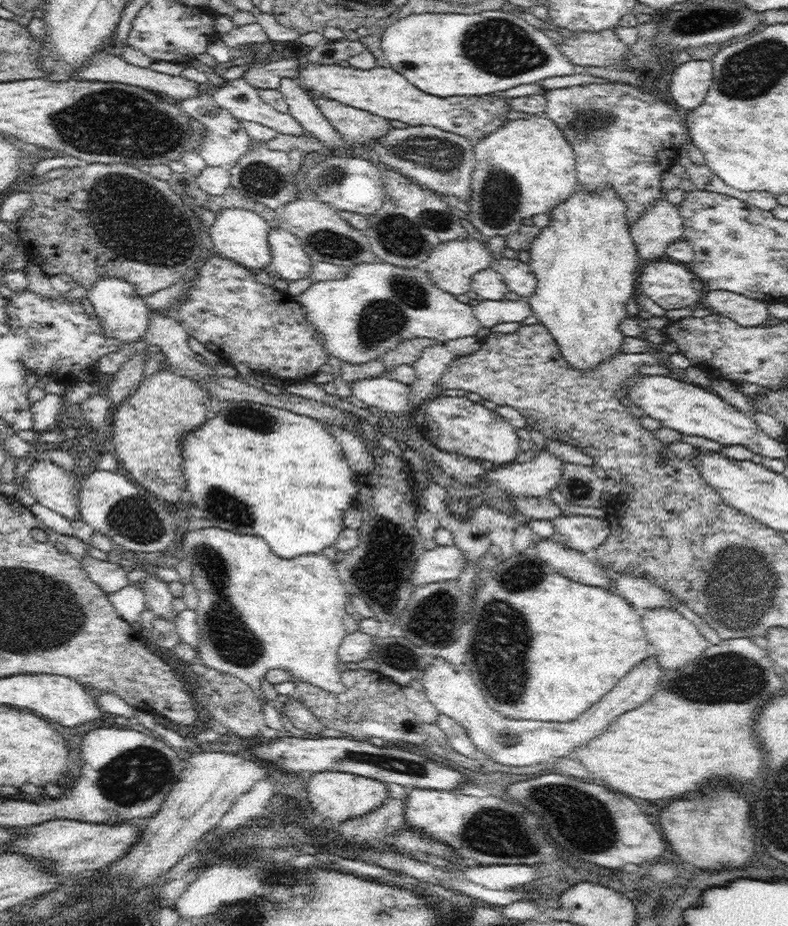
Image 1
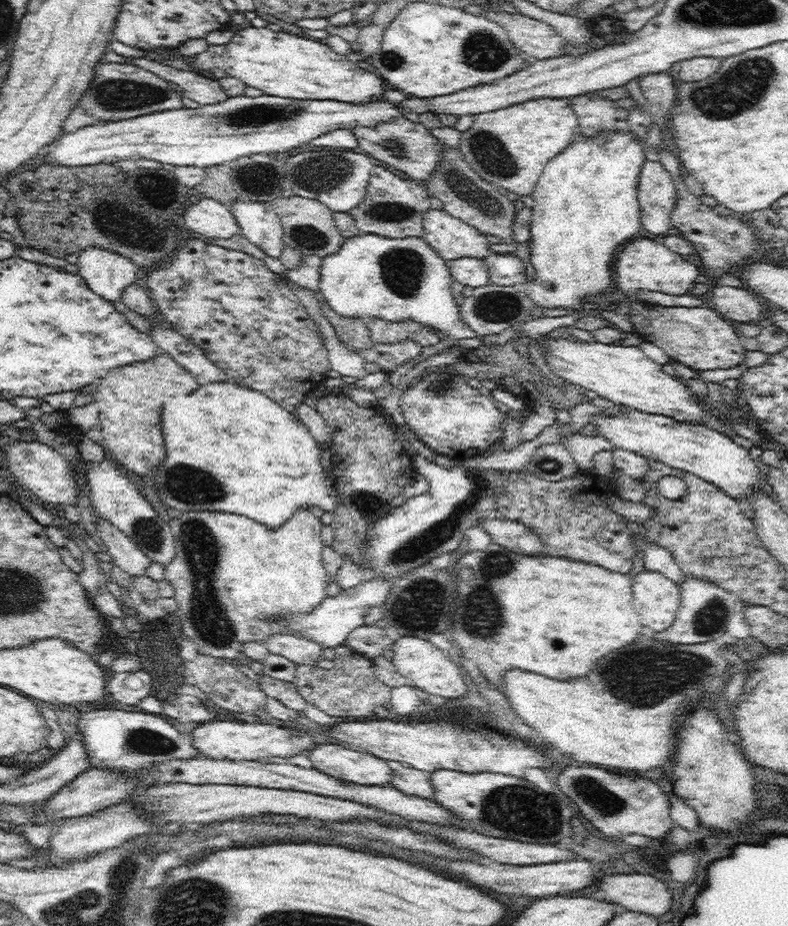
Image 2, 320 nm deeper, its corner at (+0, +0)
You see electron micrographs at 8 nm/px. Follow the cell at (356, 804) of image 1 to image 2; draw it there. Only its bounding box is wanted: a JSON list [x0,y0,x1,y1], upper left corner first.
[307,743,393,786]

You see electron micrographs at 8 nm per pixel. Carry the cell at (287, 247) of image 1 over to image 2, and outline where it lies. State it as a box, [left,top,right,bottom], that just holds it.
[229,201,283,258]

